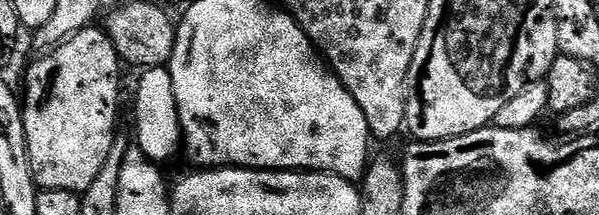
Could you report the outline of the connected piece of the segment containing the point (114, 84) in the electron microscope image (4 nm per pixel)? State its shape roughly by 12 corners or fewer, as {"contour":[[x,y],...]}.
{"contour":[[102,28],[32,63],[39,190],[80,196],[116,141],[122,69]]}

